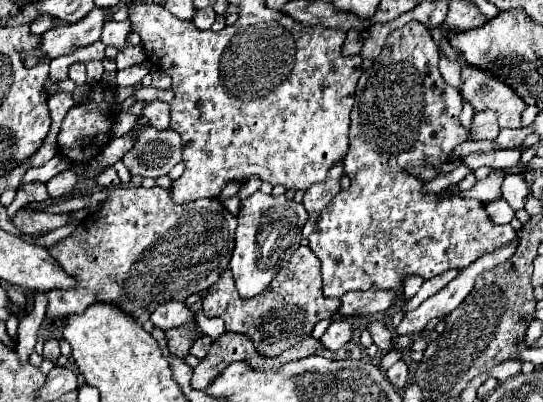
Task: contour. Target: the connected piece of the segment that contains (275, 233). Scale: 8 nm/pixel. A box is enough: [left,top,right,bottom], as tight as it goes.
[230,191,306,299]

